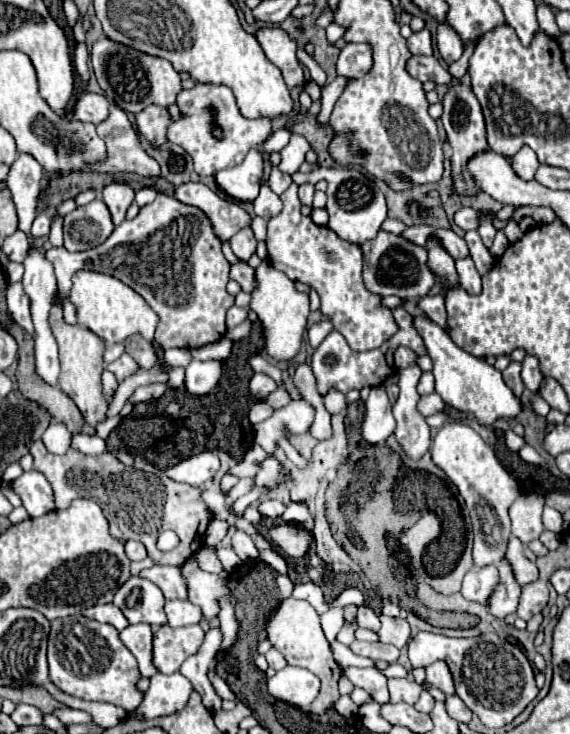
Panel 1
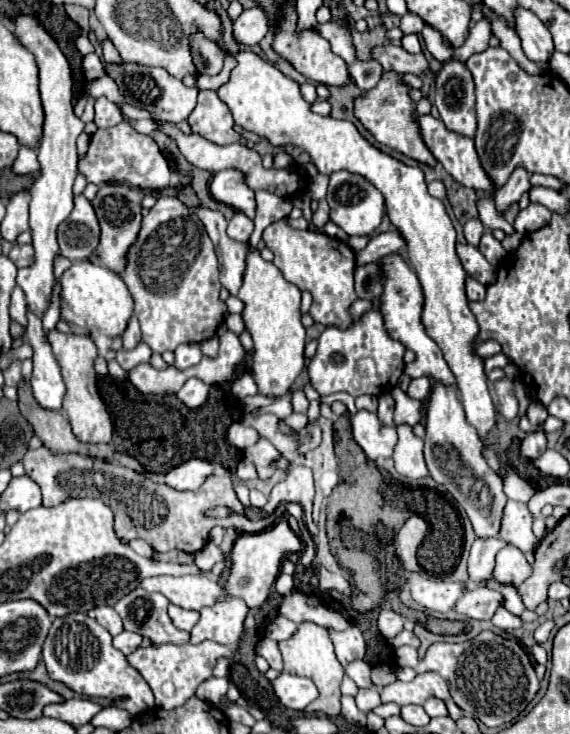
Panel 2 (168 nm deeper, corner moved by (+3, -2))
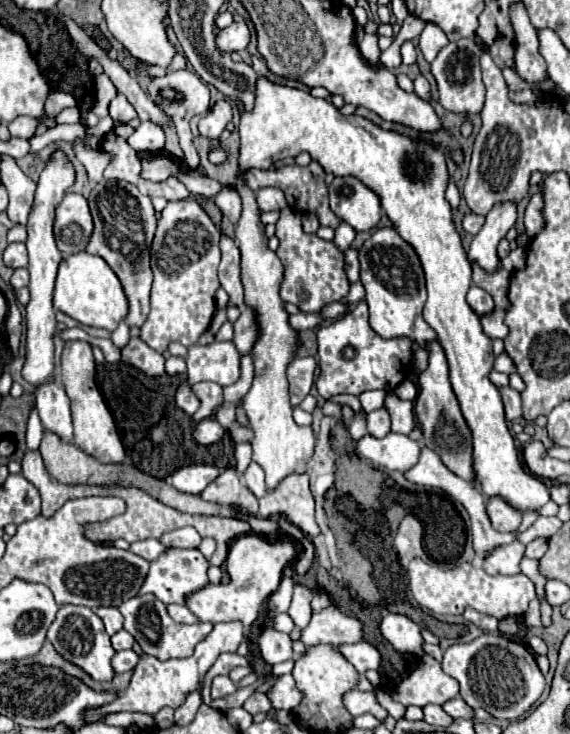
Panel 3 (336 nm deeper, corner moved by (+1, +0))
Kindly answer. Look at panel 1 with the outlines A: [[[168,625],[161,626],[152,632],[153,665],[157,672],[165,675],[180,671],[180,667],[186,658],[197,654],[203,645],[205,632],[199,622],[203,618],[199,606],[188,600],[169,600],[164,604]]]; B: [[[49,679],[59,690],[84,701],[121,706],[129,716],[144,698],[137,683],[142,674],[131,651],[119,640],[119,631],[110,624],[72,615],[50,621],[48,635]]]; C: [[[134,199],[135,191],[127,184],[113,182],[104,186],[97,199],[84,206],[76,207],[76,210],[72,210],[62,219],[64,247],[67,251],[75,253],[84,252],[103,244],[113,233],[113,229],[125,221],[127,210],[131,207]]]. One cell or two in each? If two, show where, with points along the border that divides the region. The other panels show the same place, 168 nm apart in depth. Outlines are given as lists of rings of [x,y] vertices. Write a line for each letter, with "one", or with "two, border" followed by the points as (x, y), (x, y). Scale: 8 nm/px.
A: two, border (198, 624), (192, 623), (176, 627), (167, 625)
B: one
C: two, border (99, 196), (108, 209), (110, 219), (115, 226)

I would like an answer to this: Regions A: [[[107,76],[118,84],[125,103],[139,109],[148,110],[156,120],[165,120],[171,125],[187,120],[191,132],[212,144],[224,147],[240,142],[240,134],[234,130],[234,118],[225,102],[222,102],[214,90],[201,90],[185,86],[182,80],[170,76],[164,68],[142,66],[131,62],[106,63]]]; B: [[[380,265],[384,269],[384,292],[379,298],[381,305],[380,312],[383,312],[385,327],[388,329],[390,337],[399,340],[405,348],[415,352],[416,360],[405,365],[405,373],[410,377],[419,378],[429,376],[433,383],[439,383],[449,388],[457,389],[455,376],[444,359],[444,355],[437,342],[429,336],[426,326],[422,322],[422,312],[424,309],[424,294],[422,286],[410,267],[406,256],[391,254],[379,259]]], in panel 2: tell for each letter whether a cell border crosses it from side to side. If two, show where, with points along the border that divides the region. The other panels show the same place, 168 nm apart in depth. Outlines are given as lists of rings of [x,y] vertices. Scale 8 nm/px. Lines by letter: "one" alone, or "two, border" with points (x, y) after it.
A: two, border (199, 91), (196, 94), (195, 106), (187, 116), (187, 119)
B: one

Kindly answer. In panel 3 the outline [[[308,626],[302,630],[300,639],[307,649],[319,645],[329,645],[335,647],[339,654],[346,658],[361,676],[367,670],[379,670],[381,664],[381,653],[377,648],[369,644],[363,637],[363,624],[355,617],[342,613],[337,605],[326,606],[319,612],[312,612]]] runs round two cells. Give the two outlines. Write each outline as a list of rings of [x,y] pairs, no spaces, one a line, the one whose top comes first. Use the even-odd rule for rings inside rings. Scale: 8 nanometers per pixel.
[[[337,605],[326,606],[319,612],[312,612],[311,618],[299,639],[307,649],[319,645],[336,647],[364,638],[363,624],[355,617],[342,613]]]
[[[364,638],[354,643],[339,644],[335,649],[354,666],[361,676],[364,676],[367,670],[379,670],[381,653]]]

